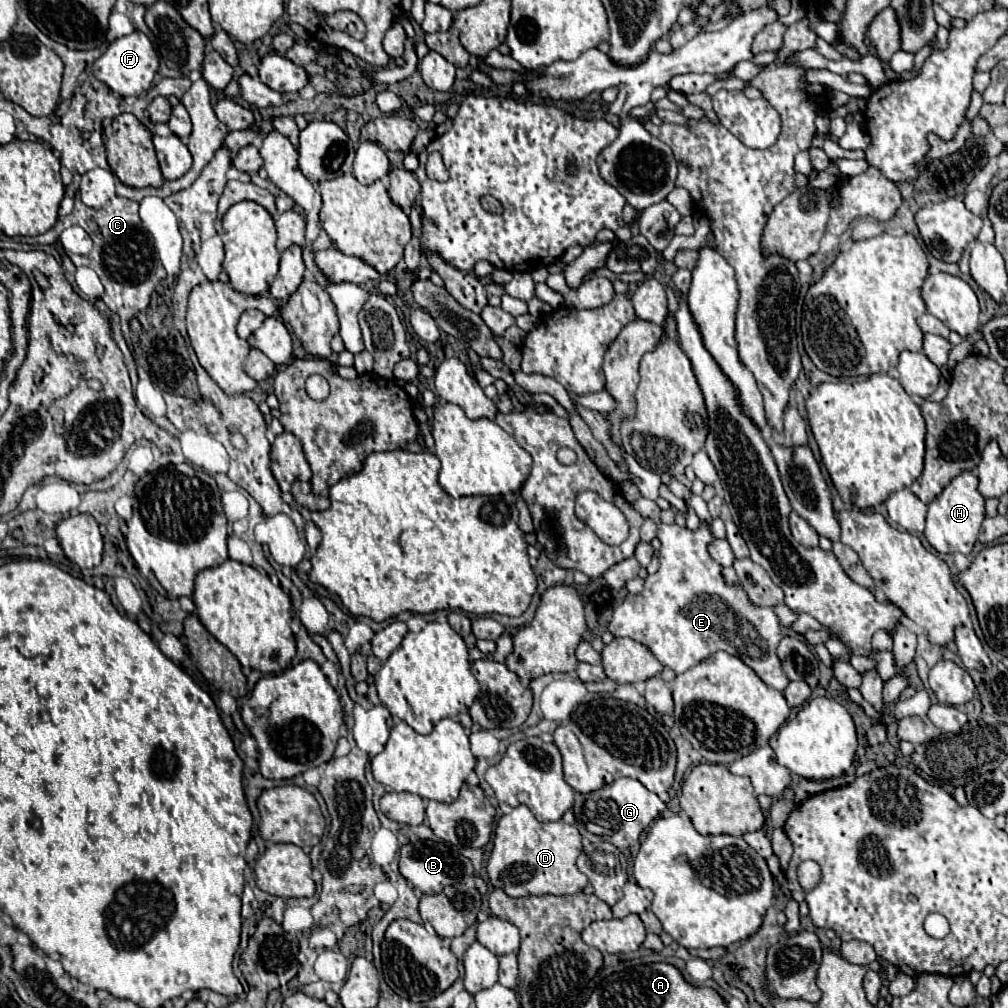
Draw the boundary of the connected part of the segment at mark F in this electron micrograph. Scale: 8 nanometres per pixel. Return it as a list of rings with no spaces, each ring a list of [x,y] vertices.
[[[133,32],[129,36],[123,36],[119,40],[115,40],[105,54],[95,60],[93,64],[93,74],[97,80],[101,80],[103,84],[107,84],[113,92],[121,94],[121,96],[141,96],[145,94],[151,84],[153,84],[153,76],[159,70],[159,56],[151,44],[151,40],[143,34],[143,32]]]

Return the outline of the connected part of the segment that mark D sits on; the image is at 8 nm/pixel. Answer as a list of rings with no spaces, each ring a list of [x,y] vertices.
[[[517,806],[497,824],[493,850],[487,860],[489,882],[493,888],[499,888],[513,898],[581,892],[587,886],[587,876],[575,866],[581,848],[581,834],[575,826],[569,826],[563,820],[539,822],[527,806]]]

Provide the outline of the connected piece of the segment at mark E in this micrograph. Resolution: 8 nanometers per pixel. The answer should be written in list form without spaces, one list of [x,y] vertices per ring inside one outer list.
[[[647,498],[637,500],[633,508],[644,518],[651,518],[657,522],[657,538],[661,540],[659,570],[645,578],[645,588],[641,594],[627,594],[623,604],[615,608],[613,618],[609,622],[609,632],[613,636],[627,636],[645,644],[663,666],[673,668],[677,674],[689,670],[697,662],[705,660],[709,654],[725,650],[741,658],[749,668],[753,668],[767,686],[775,690],[785,690],[789,680],[785,678],[781,660],[777,658],[777,646],[783,638],[779,618],[773,608],[753,606],[745,590],[741,590],[741,584],[727,584],[727,580],[721,574],[721,564],[715,562],[707,550],[709,544],[715,540],[711,524],[701,522],[697,530],[689,530],[687,526],[681,528],[677,524],[661,524],[661,509],[655,501]]]

